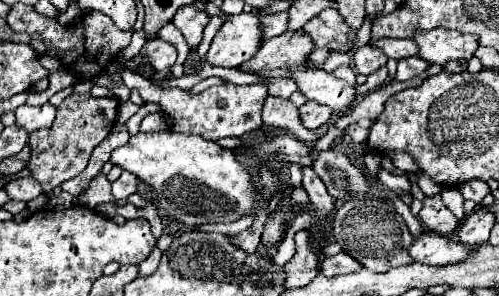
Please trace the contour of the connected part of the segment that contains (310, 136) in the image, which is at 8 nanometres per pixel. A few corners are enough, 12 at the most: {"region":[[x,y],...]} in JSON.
{"region":[[268,96],[262,108],[262,122],[286,128],[312,146],[318,130],[308,130],[298,118],[298,108],[290,100]]}

